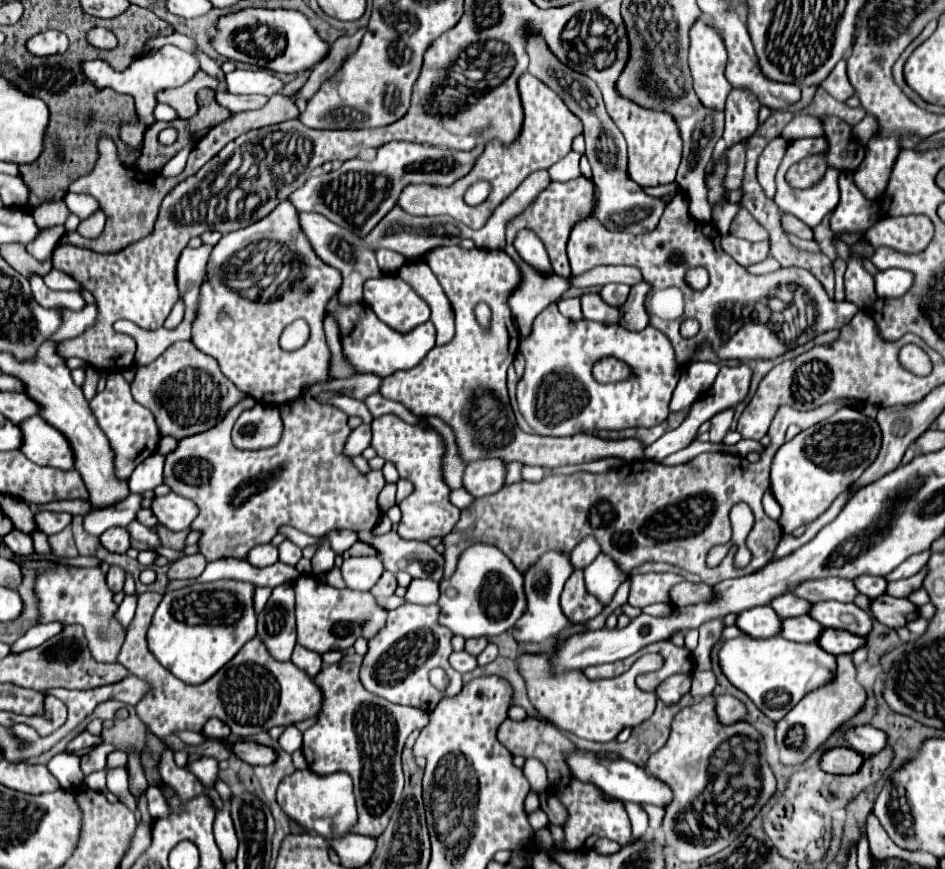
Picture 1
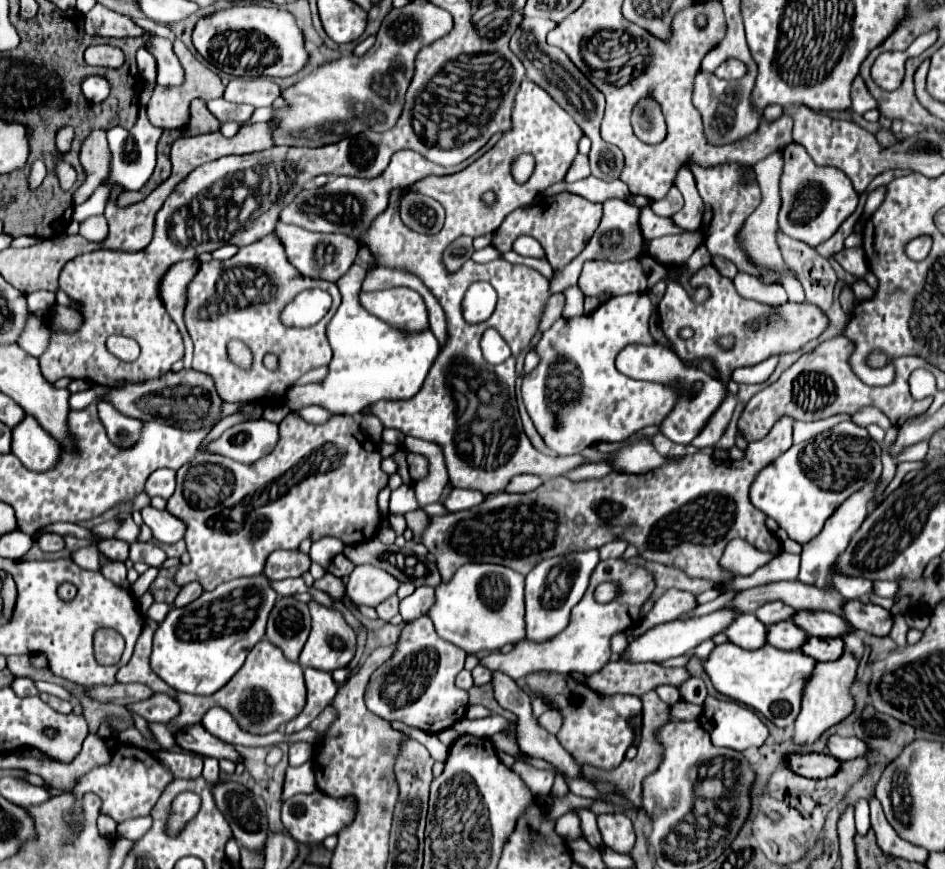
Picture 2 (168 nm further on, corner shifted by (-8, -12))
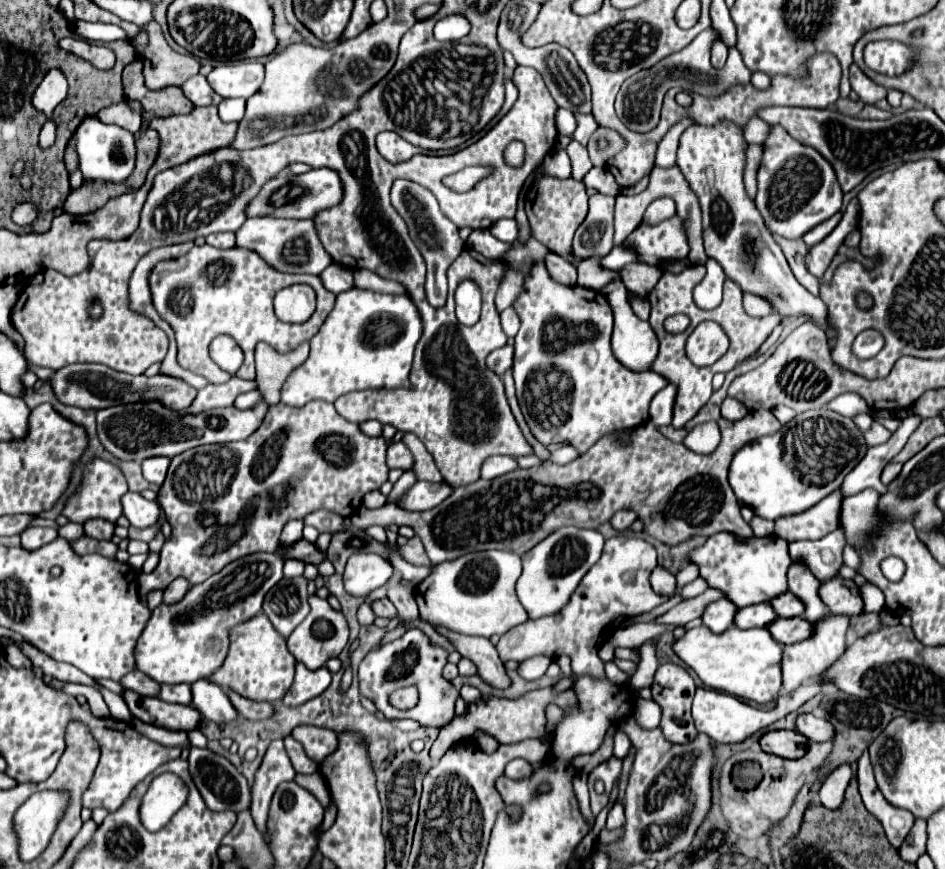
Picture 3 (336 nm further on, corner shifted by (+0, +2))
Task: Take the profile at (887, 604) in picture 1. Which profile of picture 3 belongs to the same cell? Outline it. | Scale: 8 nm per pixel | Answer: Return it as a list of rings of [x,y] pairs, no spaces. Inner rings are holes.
[[[841,576],[827,580],[819,588],[819,596],[823,596],[823,602],[827,604],[827,608],[831,608],[833,614],[859,616],[865,612],[859,586],[853,580],[845,580]]]

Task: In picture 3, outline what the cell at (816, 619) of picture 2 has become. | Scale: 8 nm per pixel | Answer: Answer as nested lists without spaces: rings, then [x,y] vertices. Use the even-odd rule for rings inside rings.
[[[785,592],[783,596],[777,596],[775,600],[771,600],[771,606],[775,608],[775,612],[781,618],[803,616],[803,612],[805,612],[805,604],[793,592]]]

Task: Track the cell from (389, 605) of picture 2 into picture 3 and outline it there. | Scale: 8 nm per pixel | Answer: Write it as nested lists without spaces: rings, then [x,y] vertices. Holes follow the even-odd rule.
[[[387,598],[375,600],[375,602],[371,604],[371,608],[373,608],[373,612],[375,612],[377,616],[389,616],[389,618],[395,618],[395,606],[393,606],[391,600],[387,600]]]

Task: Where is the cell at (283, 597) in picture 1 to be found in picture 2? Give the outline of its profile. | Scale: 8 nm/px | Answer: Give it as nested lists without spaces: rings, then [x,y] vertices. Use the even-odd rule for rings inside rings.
[[[279,598],[267,620],[267,640],[295,662],[309,636],[309,628],[309,606],[295,598]]]

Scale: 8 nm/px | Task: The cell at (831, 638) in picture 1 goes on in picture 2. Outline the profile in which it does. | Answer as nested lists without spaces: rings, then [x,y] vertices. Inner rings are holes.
[[[807,638],[801,652],[815,658],[817,662],[837,660],[843,654],[843,640],[841,638]]]

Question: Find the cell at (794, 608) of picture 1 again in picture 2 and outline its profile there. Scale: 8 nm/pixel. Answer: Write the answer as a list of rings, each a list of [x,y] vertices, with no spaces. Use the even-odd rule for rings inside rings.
[[[775,600],[775,602],[767,602],[767,604],[763,604],[757,612],[755,612],[755,616],[763,622],[763,624],[775,624],[775,622],[781,622],[781,620],[789,620],[791,616],[795,614],[795,610],[791,608],[791,606],[787,606],[785,602],[779,602],[779,600]]]

